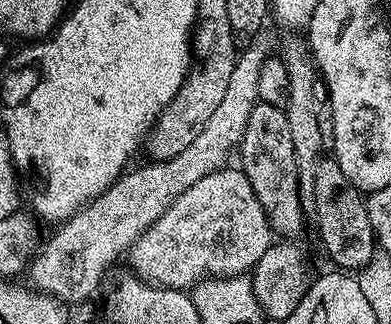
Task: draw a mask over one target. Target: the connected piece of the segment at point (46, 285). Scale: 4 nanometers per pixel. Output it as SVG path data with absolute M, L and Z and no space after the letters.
M248 43L244 47L247 49L244 52L242 49L236 55L233 75L221 97L221 106L217 106L205 130L197 134L197 139L191 145L168 160L151 160L140 168L132 167L124 171L96 200L84 205L70 220L62 221L56 227L59 229L48 240L46 237L42 241L29 264L30 283L38 291L47 292L71 306L93 295L107 267L122 252L124 255L135 239L149 230L149 226L153 226L153 222L165 214L176 198L185 194L193 182L201 182L201 178L213 174L230 161L227 159L233 156L243 140L249 114L259 100L257 78L261 74L261 66L269 58L266 46L259 43Z

